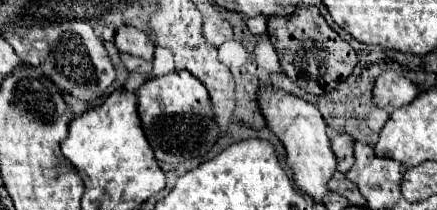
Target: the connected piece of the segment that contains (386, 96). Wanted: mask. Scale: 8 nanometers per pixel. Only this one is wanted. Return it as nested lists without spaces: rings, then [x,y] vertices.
[[[397,71],[381,73],[373,83],[373,103],[387,113],[411,103],[419,95],[417,85],[399,75]]]

